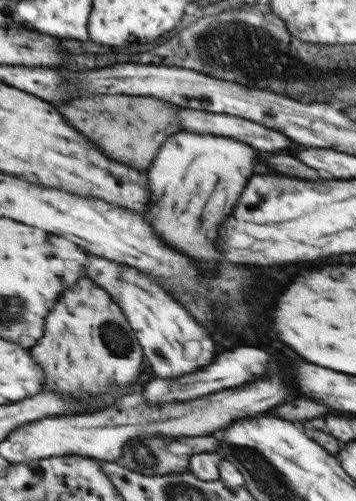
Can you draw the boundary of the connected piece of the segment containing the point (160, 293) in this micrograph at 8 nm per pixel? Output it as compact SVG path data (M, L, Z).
M91 253L89 266L85 266L85 271L87 278L103 287L117 305L120 305L132 328L137 329L138 340L141 345L145 345L145 353L155 369L155 377L175 380L175 377L193 373L215 359L215 341L209 337L207 329L197 323L197 319L183 304L175 301L161 285L149 279L144 272Z

